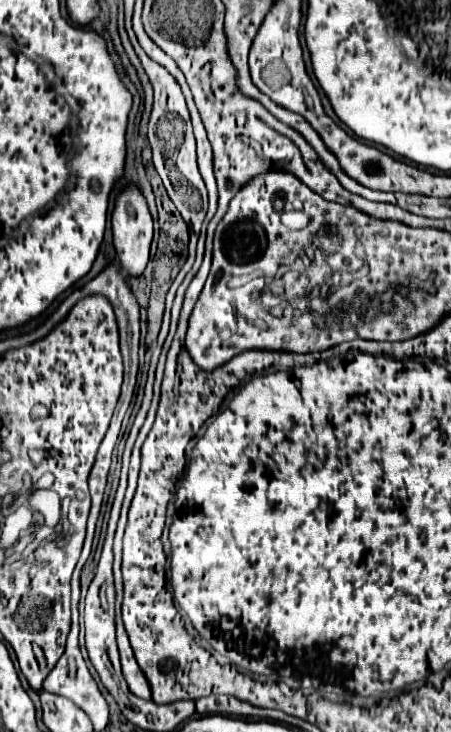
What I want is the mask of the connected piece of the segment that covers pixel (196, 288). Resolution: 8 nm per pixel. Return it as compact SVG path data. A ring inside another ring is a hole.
M207 251L207 255L205 255L205 259L203 259L203 265L201 265L199 273L195 275L195 279L191 281L191 285L189 285L189 289L187 289L185 301L197 301L197 297L199 297L203 285L205 285L205 279L207 279L207 275L209 275L209 269L211 269L211 257L213 257L213 255Z

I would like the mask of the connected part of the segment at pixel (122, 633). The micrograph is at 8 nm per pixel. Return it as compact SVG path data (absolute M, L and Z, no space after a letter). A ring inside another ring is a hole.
M117 595L117 601L119 601L119 609L117 609L117 615L115 615L115 623L117 623L117 643L119 643L119 653L121 653L121 665L123 665L123 675L127 679L127 685L129 685L129 691L141 699L151 699L151 689L149 689L149 681L147 677L143 675L143 671L139 669L137 661L135 661L135 655L133 655L133 649L129 645L129 637L127 637L127 631L123 627L123 621L121 621L121 597Z

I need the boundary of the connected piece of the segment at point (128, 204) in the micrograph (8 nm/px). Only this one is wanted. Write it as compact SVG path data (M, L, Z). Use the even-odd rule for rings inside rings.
M129 183L125 189L117 193L111 223L113 223L113 243L117 249L119 263L123 263L123 269L127 271L127 275L141 275L149 261L149 245L153 239L153 219L151 219L145 195L135 183Z

